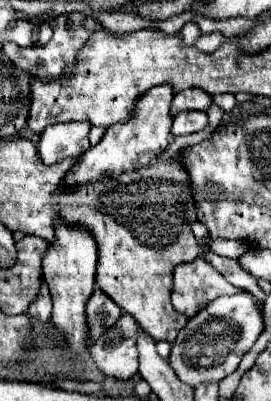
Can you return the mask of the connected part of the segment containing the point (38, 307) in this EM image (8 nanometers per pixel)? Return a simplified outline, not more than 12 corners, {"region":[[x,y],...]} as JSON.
{"region":[[46,283],[30,303],[28,315],[48,321],[52,311]]}

